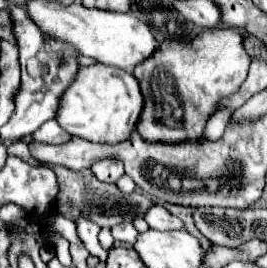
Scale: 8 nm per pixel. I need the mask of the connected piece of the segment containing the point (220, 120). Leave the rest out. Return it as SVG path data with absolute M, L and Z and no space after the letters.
M221 109L221 111L217 111L217 113L209 119L203 137L219 139L219 137L223 135L223 131L225 131L225 127L227 127L227 123L229 123L231 117L233 117L233 109Z

